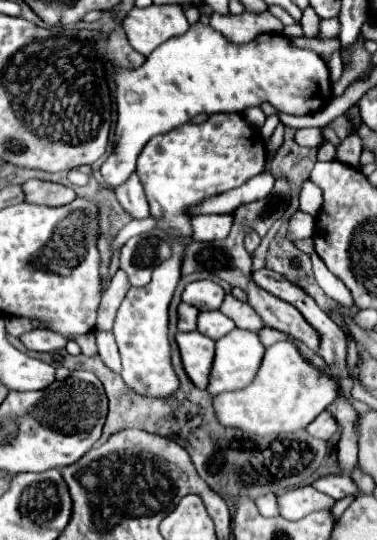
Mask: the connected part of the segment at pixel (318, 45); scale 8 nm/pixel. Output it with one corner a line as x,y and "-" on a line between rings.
299,37
293,38
292,44
294,46
298,46
299,48
310,48
315,52
318,52
320,56
324,56
324,58
329,61
332,58
332,54
334,52
340,52
340,40
338,38
331,38
331,39
317,39
317,38
306,38
306,37

